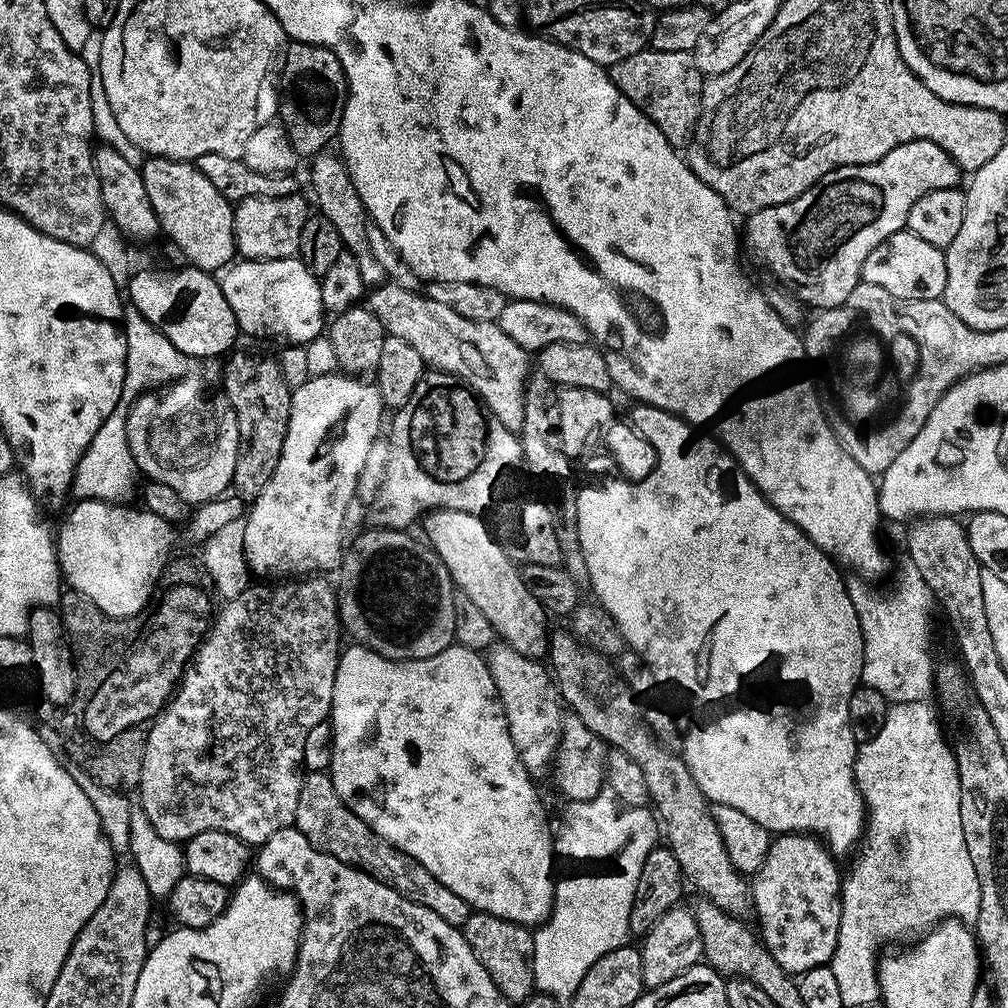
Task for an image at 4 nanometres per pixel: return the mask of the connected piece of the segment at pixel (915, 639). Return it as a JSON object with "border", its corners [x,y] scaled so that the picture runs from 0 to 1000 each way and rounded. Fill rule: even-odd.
{"border":[[[899,548],[893,549],[889,556],[891,575],[887,583],[879,590],[872,587],[851,569],[843,569],[838,572],[840,589],[847,600],[847,607],[851,609],[852,624],[856,633],[856,661],[853,670],[854,678],[863,684],[870,685],[883,698],[898,698],[899,696],[918,697],[924,693],[928,684],[927,655],[924,655],[921,647],[923,643],[923,604],[928,604],[929,591],[919,580],[919,575],[912,568],[911,562]]]}

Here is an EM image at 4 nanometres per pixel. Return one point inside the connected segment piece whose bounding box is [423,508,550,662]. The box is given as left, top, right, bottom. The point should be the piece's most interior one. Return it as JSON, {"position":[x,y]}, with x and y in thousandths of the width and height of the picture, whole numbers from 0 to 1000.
{"position":[477,564]}

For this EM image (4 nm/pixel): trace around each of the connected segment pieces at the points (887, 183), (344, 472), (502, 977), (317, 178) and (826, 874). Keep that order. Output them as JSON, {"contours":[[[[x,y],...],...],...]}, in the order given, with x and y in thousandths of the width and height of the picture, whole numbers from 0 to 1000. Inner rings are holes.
{"contours":[[[[904,139],[887,149],[883,149],[883,153],[871,157],[871,161],[840,163],[834,167],[823,169],[823,173],[819,173],[812,181],[808,181],[808,185],[804,185],[796,192],[792,192],[792,196],[788,196],[784,200],[776,200],[772,204],[764,204],[760,208],[752,208],[746,211],[745,214],[737,219],[736,234],[740,242],[740,237],[742,237],[742,242],[746,245],[747,252],[775,278],[771,279],[781,289],[785,290],[795,302],[806,308],[816,308],[826,306],[827,304],[835,304],[835,300],[839,300],[839,296],[843,296],[843,288],[847,288],[847,284],[855,281],[855,264],[859,260],[859,256],[863,256],[863,248],[867,248],[875,240],[879,240],[879,236],[883,236],[883,232],[898,229],[901,213],[903,212],[903,204],[907,204],[907,200],[911,200],[911,196],[915,196],[915,192],[923,192],[923,188],[938,188],[939,187],[949,186],[953,182],[951,180],[952,175],[954,176],[954,168],[944,160],[942,153],[938,153],[938,149],[935,149],[935,145],[931,145],[922,139]]],[[[336,372],[312,373],[306,376],[300,383],[296,383],[290,391],[290,422],[286,424],[284,438],[280,442],[280,454],[276,458],[276,466],[272,466],[272,474],[266,480],[262,489],[249,501],[250,509],[244,512],[244,538],[248,552],[254,555],[258,563],[266,567],[275,567],[278,573],[302,573],[307,569],[325,569],[328,563],[337,560],[341,552],[341,515],[345,512],[345,503],[353,492],[353,483],[357,480],[357,471],[365,460],[365,451],[373,440],[373,432],[377,429],[377,416],[383,410],[381,396],[378,395],[376,387],[372,383],[365,385],[337,385]]],[[[468,903],[465,904],[458,924],[466,942],[470,942],[470,950],[478,954],[478,958],[484,963],[501,992],[515,998],[518,993],[529,987],[532,975],[528,969],[530,931],[527,920],[511,917],[490,907]]],[[[322,149],[309,160],[310,187],[313,189],[313,202],[316,213],[327,216],[339,236],[342,247],[355,253],[355,264],[359,264],[359,276],[362,283],[369,284],[382,277],[379,264],[375,262],[365,249],[365,227],[367,215],[361,205],[359,196],[355,196],[355,188],[351,188],[351,181],[347,177],[345,167],[340,158],[332,150]],[[330,151],[330,152],[329,152]]],[[[774,827],[767,832],[766,838],[762,840],[760,853],[756,855],[756,859],[745,870],[746,905],[748,906],[748,910],[750,909],[751,915],[754,916],[752,928],[754,932],[758,934],[760,942],[764,942],[768,954],[772,954],[772,958],[776,958],[776,962],[780,965],[793,966],[800,962],[816,960],[821,958],[825,952],[828,936],[831,934],[832,912],[835,910],[835,899],[833,898],[835,861],[832,861],[829,857],[832,857],[830,850],[826,849],[811,830],[805,827]]]]}

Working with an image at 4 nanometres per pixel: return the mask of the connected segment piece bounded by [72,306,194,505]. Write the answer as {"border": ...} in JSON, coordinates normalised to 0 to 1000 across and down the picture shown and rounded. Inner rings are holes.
{"border":[[[124,305],[121,310],[121,320],[127,344],[121,395],[117,403],[113,403],[113,411],[109,411],[109,415],[101,419],[97,431],[93,431],[89,442],[83,448],[83,453],[77,458],[71,484],[75,486],[95,484],[94,495],[104,496],[106,500],[126,501],[137,492],[137,480],[135,484],[137,465],[127,438],[127,407],[143,390],[162,386],[174,377],[180,377],[182,373],[188,372],[191,368],[192,357],[191,354],[181,351],[181,347],[177,347],[177,343],[173,343],[173,339],[169,339],[169,335],[165,335],[165,331],[161,331],[159,325],[154,325],[136,306]]]}

